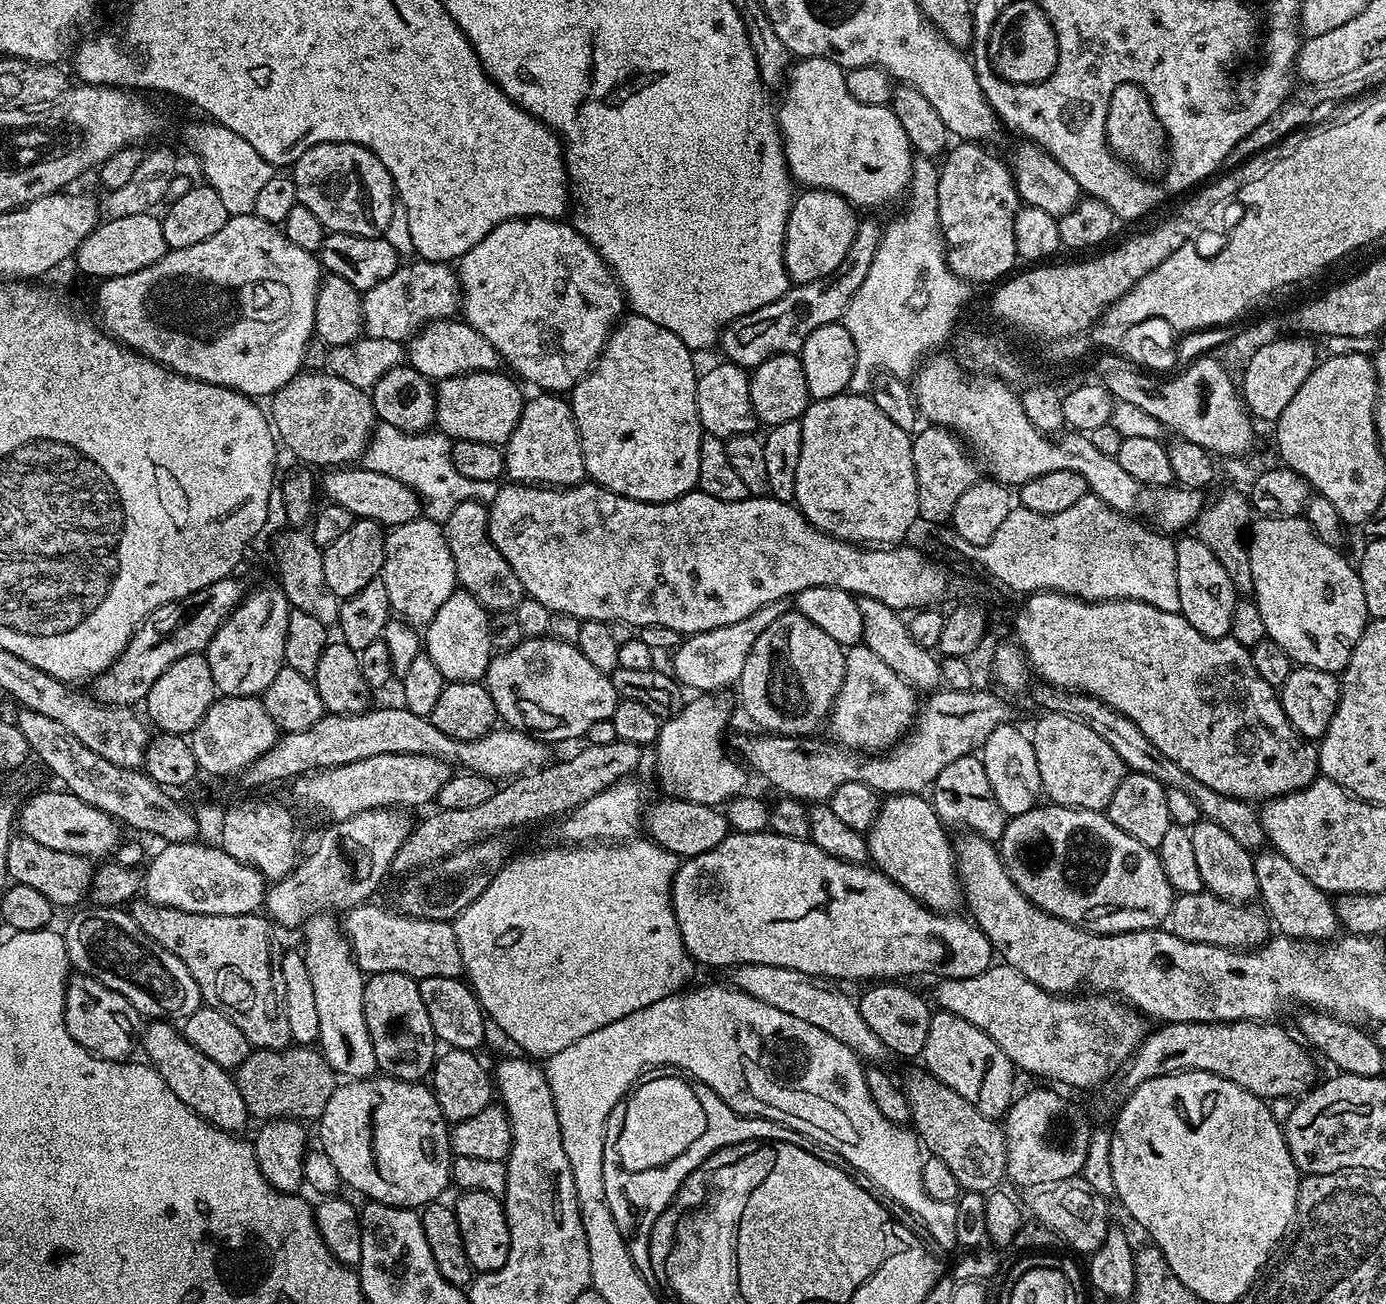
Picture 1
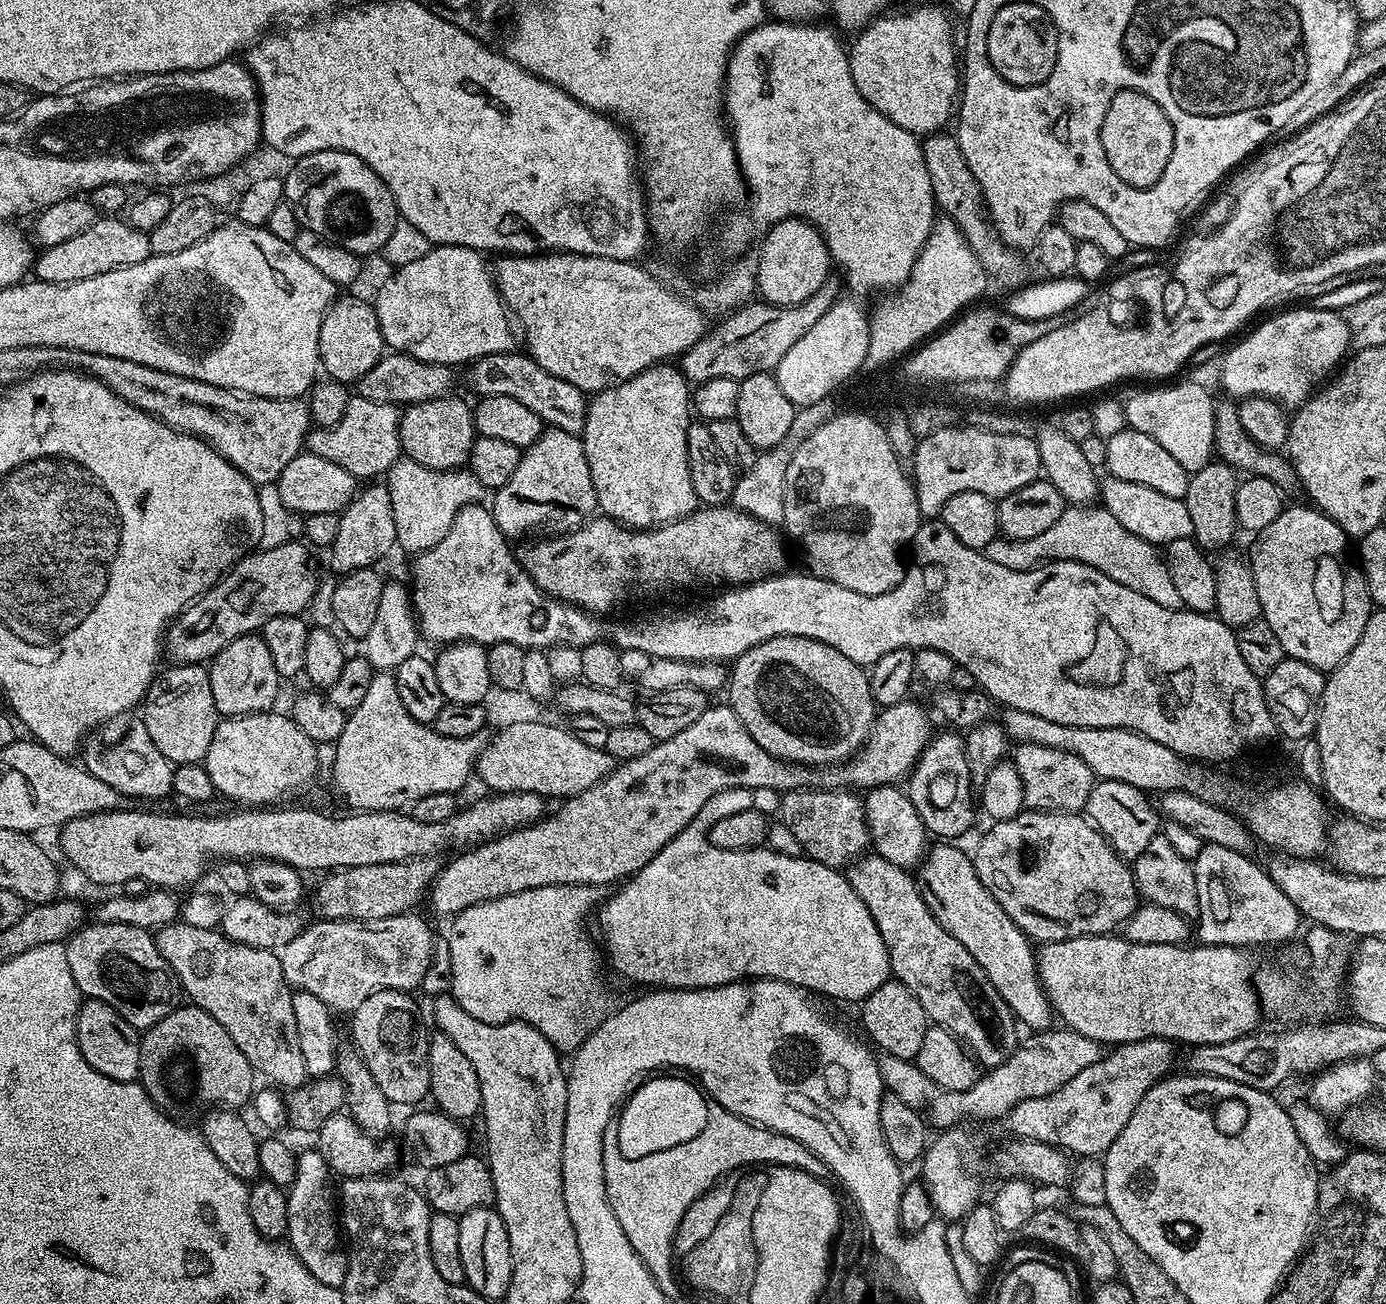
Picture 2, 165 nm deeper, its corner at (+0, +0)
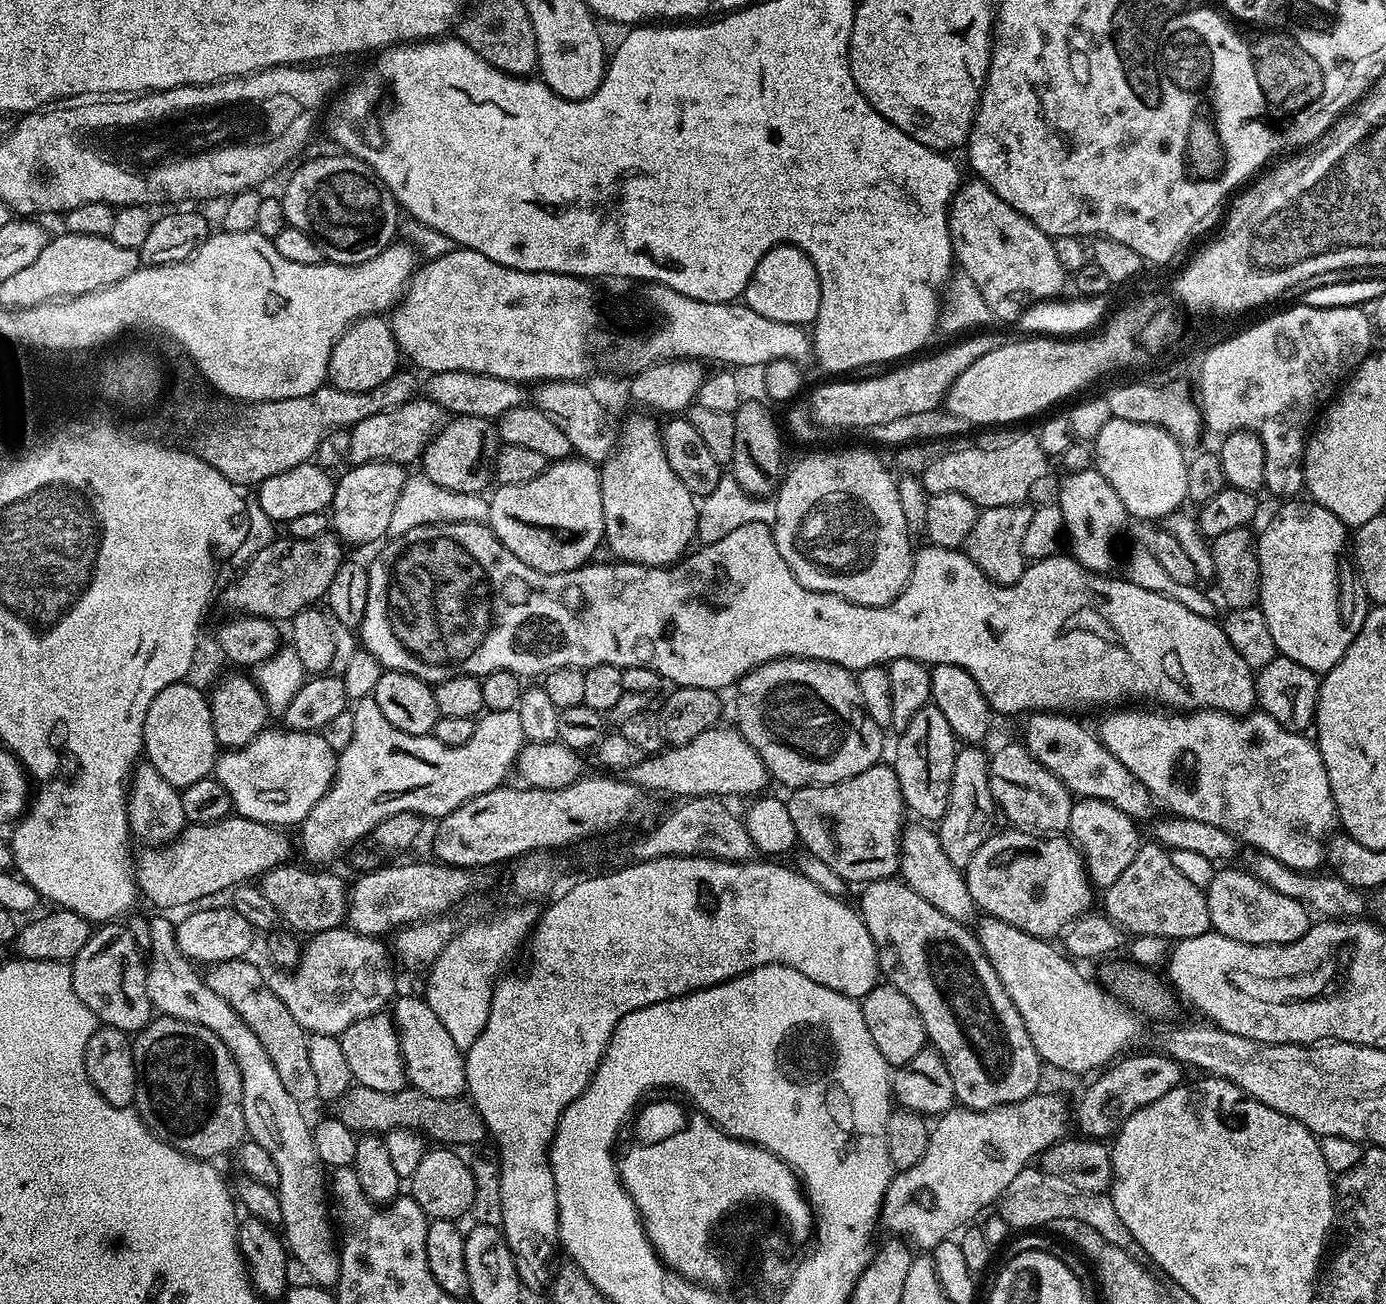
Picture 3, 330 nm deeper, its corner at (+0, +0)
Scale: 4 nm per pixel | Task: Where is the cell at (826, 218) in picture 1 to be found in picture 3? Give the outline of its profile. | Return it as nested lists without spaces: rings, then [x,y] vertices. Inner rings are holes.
[[[780,244],[777,248],[768,249],[762,262],[758,262],[750,282],[744,287],[742,300],[750,310],[754,310],[754,314],[762,314],[762,318],[770,318],[770,322],[811,325],[820,312],[820,279],[814,270],[814,262],[810,262],[807,254],[792,244]]]

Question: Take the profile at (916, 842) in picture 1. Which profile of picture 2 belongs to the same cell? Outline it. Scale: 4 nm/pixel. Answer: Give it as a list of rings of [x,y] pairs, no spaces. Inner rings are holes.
[[[936,842],[919,861],[914,879],[922,894],[922,902],[926,902],[937,922],[954,938],[958,938],[966,950],[970,950],[996,993],[1004,999],[1023,1027],[1025,1024],[1037,1030],[1051,1029],[1054,1013],[1035,974],[1035,957],[1028,946],[1029,937],[1021,932],[1019,923],[1004,912],[1000,903],[986,890],[976,873],[973,857],[969,853],[967,856],[956,846],[952,842]]]

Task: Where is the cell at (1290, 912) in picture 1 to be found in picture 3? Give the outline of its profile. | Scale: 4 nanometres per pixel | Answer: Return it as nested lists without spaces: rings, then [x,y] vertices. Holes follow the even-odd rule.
[[[1034,712],[1027,717],[1024,724],[1022,743],[1050,774],[1054,774],[1076,798],[1098,798],[1102,802],[1110,802],[1110,806],[1118,806],[1133,819],[1151,821],[1158,811],[1158,805],[1150,790],[1106,750],[1099,735],[1095,731],[1087,732],[1082,725],[1068,714],[1054,712]]]

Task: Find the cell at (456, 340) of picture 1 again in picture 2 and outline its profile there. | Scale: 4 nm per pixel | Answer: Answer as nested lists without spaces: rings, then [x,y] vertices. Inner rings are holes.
[[[509,350],[480,356],[467,365],[468,384],[477,392],[477,397],[514,398],[522,402],[522,406],[534,410],[534,414],[538,414],[538,418],[545,425],[561,428],[567,432],[583,433],[586,411],[585,393],[581,392],[578,386],[570,386],[570,382],[562,378],[554,378],[554,374],[542,370],[542,366],[538,366],[538,362],[534,362],[531,356],[523,351],[520,351],[521,353],[516,351]]]

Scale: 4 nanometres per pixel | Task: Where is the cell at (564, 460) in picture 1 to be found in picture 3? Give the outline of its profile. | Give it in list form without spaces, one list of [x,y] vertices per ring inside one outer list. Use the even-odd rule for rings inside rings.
[[[569,458],[566,460],[558,460],[549,463],[542,474],[538,474],[538,478],[530,478],[530,482],[522,482],[521,484],[502,484],[495,489],[496,493],[491,493],[488,502],[488,518],[487,525],[491,528],[493,534],[497,536],[506,546],[506,550],[510,550],[510,554],[514,554],[514,558],[522,558],[522,562],[526,562],[526,566],[530,566],[534,570],[542,570],[546,574],[558,574],[559,572],[569,572],[575,568],[589,563],[593,559],[592,556],[596,552],[596,547],[601,547],[604,540],[604,519],[602,518],[602,482],[600,481],[600,468],[593,461],[582,460],[579,458]]]

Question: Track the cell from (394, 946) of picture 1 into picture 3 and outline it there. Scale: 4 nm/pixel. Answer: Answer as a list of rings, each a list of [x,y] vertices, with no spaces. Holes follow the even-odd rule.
[[[341,926],[339,928],[331,928],[325,932],[317,932],[309,940],[312,941],[310,941],[308,945],[306,943],[303,945],[300,953],[300,961],[296,968],[288,971],[276,970],[273,971],[273,976],[269,975],[267,977],[268,989],[274,994],[278,994],[278,998],[282,1000],[282,1006],[286,1006],[286,1010],[290,1010],[290,1014],[294,1014],[294,1022],[298,1022],[298,1026],[302,1026],[305,1033],[339,1037],[340,1033],[346,1030],[346,1026],[350,1026],[358,1018],[366,1018],[367,1016],[372,1016],[375,1012],[385,1011],[385,1009],[393,1003],[394,997],[398,992],[398,989],[396,989],[396,976],[392,973],[394,960],[390,955],[389,945],[387,948],[387,946],[383,944],[385,942],[383,939],[375,936],[363,936],[362,934],[352,931],[352,929],[347,926]]]

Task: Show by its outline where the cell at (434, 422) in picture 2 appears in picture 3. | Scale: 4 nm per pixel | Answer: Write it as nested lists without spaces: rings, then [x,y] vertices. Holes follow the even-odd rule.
[[[458,416],[449,419],[439,434],[424,448],[422,475],[430,478],[430,482],[438,482],[438,486],[446,486],[446,490],[483,493],[484,487],[488,483],[493,483],[496,454],[501,444],[497,425],[493,421],[483,420],[477,416]]]

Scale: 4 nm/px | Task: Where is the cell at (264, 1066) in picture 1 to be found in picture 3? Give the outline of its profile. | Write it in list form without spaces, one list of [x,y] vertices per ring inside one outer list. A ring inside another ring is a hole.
[[[353,1083],[352,1087],[346,1090],[346,1094],[342,1094],[337,1098],[334,1102],[334,1108],[336,1108],[334,1119],[342,1122],[342,1126],[346,1126],[354,1134],[386,1134],[390,1130],[409,1128],[411,1132],[419,1132],[427,1137],[429,1141],[435,1142],[440,1146],[480,1144],[483,1142],[484,1136],[487,1137],[489,1135],[488,1127],[484,1124],[480,1113],[477,1112],[475,1104],[464,1098],[458,1100],[430,1098],[411,1086],[406,1086],[397,1092],[383,1092],[382,1090],[370,1090],[370,1086]]]

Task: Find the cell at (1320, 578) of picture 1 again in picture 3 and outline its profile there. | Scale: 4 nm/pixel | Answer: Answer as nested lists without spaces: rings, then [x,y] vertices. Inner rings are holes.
[[[1292,498],[1284,504],[1276,512],[1276,517],[1269,522],[1264,528],[1264,533],[1259,533],[1258,539],[1255,541],[1256,557],[1260,563],[1260,598],[1258,606],[1262,610],[1262,614],[1266,618],[1266,626],[1270,626],[1270,634],[1274,637],[1274,646],[1279,655],[1290,658],[1294,662],[1298,662],[1302,666],[1306,666],[1310,671],[1323,674],[1329,672],[1336,663],[1342,658],[1342,654],[1346,654],[1346,650],[1350,646],[1350,642],[1354,642],[1354,638],[1358,634],[1358,630],[1362,626],[1365,616],[1370,611],[1370,601],[1364,595],[1364,589],[1360,587],[1360,581],[1357,577],[1354,567],[1354,561],[1350,555],[1350,532],[1346,525],[1338,518],[1334,518],[1334,514],[1330,514],[1330,510],[1326,510],[1320,504],[1313,502],[1311,499]]]

